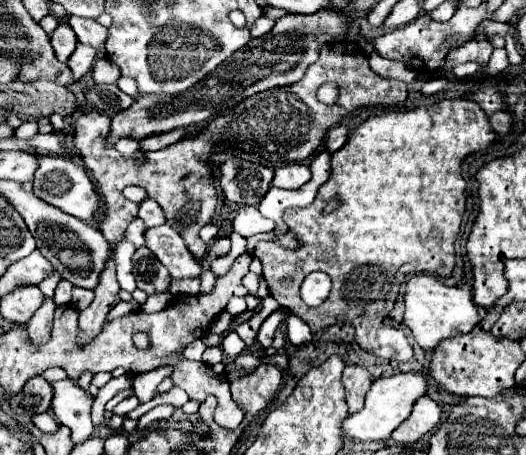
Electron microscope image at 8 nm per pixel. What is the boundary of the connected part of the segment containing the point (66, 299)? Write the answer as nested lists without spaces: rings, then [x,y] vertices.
[[[60,281],[58,283],[58,287],[56,287],[56,295],[54,295],[54,303],[58,305],[58,307],[62,307],[62,305],[68,305],[70,303],[70,293],[72,293],[72,283],[70,281]]]

